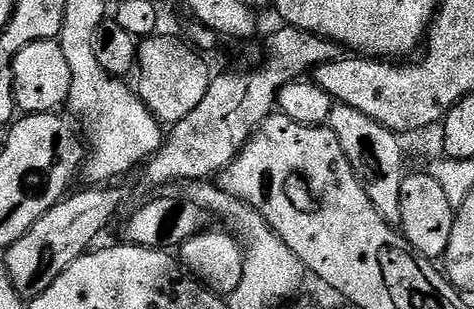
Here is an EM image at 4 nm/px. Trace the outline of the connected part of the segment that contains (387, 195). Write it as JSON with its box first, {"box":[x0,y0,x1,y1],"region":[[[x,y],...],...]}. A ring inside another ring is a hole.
{"box":[329,104,405,224],"region":[[[342,104],[331,107],[329,129],[341,140],[341,148],[357,176],[357,180],[365,188],[369,200],[373,200],[373,208],[381,212],[385,221],[392,224],[398,223],[401,216],[401,184],[405,177],[403,170],[403,157],[405,151],[400,135],[394,130],[377,124],[365,112]]]}

